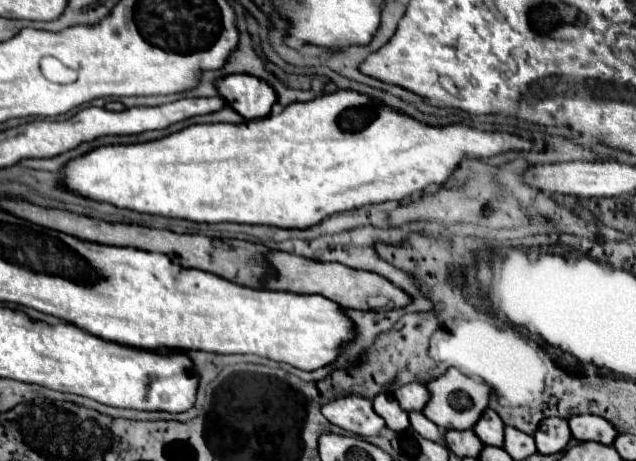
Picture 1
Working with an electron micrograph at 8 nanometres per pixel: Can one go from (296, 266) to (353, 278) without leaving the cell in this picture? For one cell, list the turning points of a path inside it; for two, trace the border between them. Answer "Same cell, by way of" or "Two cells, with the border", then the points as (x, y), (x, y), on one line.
Same cell, by way of (325, 272)

